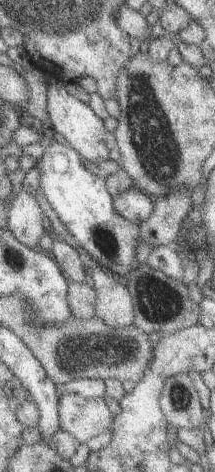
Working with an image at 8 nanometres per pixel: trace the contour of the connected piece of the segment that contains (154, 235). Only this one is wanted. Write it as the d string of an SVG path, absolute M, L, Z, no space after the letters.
M186 189L157 199L152 216L138 225L140 242L154 248L173 244L181 233L182 222L193 211L192 205L192 193Z

